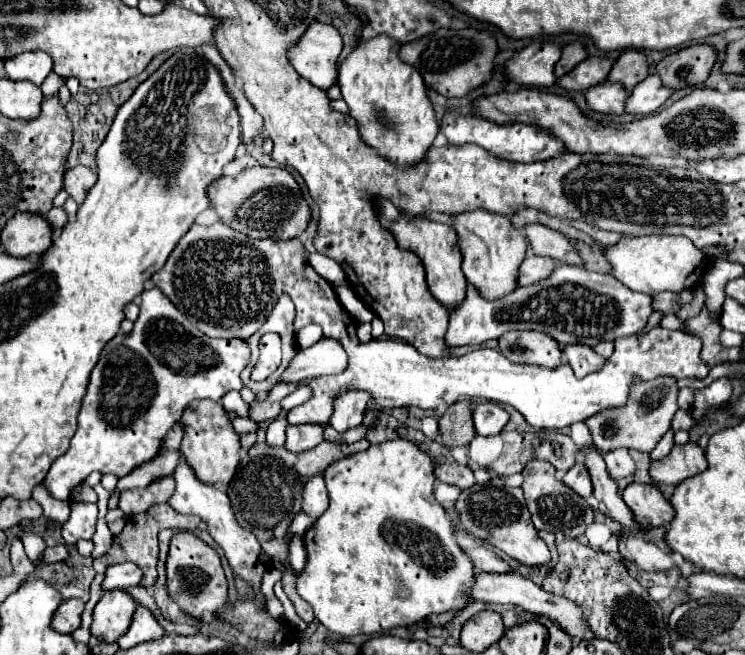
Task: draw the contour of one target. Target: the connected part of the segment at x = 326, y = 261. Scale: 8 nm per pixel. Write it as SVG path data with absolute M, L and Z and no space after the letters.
M310 254L308 256L308 262L312 264L312 268L322 276L326 278L328 282L332 282L334 286L340 286L346 282L344 278L344 270L340 268L340 264L328 256L320 256L320 254Z

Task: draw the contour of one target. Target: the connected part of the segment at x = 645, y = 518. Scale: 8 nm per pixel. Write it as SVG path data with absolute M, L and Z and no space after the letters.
M630 484L624 490L624 502L632 508L642 526L666 526L674 520L674 508L652 484Z

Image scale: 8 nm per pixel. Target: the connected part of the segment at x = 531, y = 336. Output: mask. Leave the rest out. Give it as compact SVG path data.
M516 330L498 338L500 352L516 364L536 364L558 368L562 364L562 344L542 330Z

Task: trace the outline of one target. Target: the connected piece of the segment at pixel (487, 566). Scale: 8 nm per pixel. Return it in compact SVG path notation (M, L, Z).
M464 548L466 556L474 562L474 566L482 572L510 572L512 568L508 566L508 562L504 562L496 552L488 550L488 548Z

